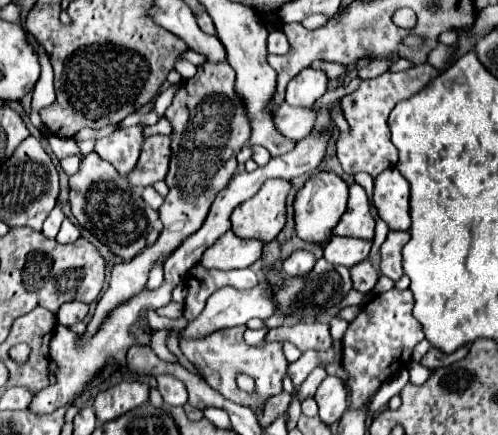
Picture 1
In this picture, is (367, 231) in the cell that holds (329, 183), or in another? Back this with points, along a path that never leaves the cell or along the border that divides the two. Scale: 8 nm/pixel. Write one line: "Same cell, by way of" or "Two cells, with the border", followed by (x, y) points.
Two cells, with the border (334, 236), (335, 226), (339, 225), (339, 220), (341, 220), (343, 214), (345, 214), (345, 212), (347, 211), (348, 187)

